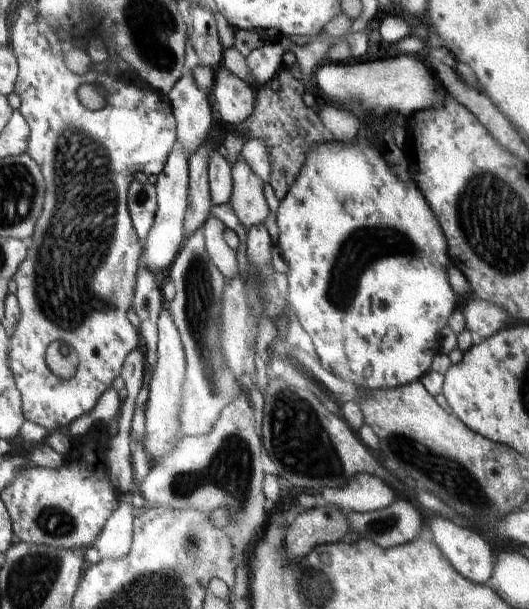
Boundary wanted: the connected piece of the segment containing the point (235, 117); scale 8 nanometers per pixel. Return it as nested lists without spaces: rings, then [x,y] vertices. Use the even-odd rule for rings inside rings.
[[[220,67],[215,71],[214,86],[211,90],[216,101],[216,118],[222,124],[240,124],[251,114],[255,103],[256,87]]]

